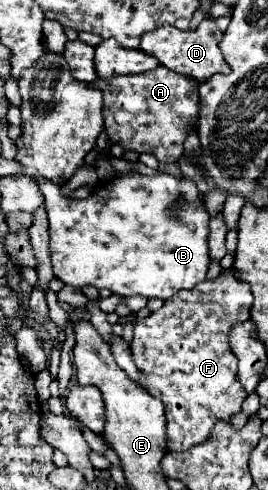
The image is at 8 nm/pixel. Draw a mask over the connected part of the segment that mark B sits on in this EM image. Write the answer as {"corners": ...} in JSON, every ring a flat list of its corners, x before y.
{"corners":[[157,172,155,176,143,174,115,174,113,178,99,180,93,192,83,198,61,196,59,186,44,178,37,179,39,190,45,196,49,216,49,250,55,276,73,288,95,286,107,288,119,296,145,296,145,298,171,298,183,288,193,288,203,282,211,262,209,256,209,212,199,198,197,184,185,176]]}

